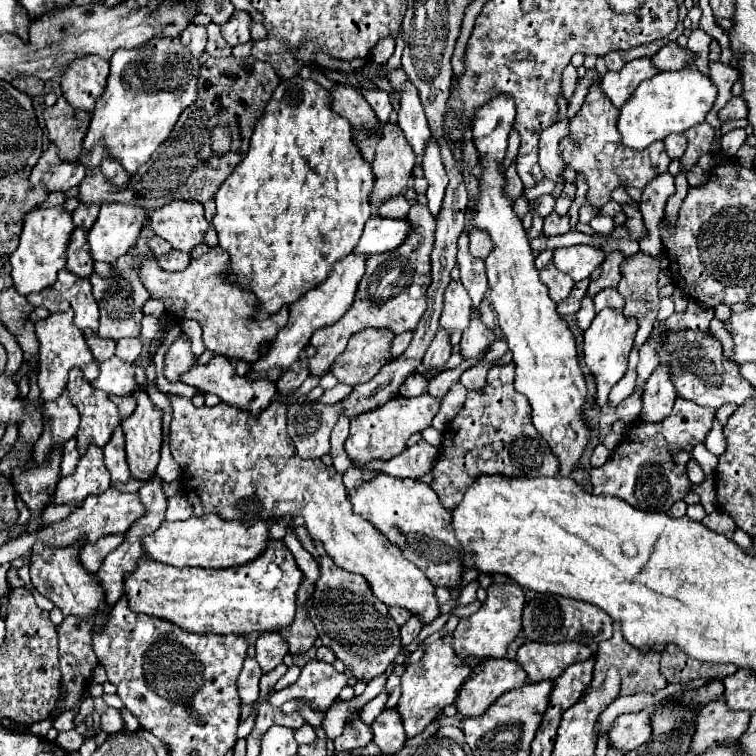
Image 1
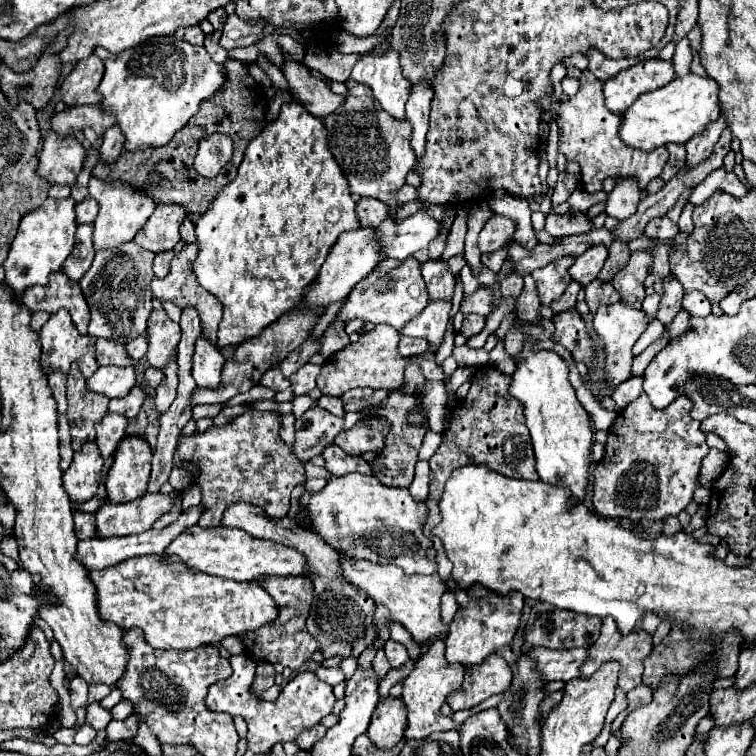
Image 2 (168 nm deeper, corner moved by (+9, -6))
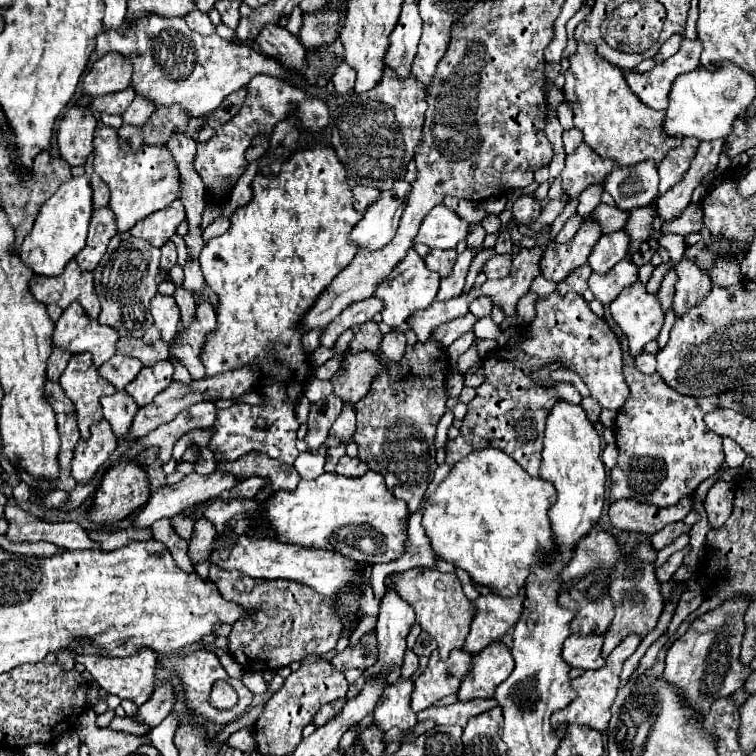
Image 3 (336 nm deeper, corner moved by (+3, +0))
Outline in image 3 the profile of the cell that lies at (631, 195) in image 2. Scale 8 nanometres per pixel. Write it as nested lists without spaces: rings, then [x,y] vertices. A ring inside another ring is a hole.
[[[654,161],[622,167],[614,165],[604,179],[604,189],[614,197],[620,209],[636,209],[650,205],[658,197],[658,171]]]

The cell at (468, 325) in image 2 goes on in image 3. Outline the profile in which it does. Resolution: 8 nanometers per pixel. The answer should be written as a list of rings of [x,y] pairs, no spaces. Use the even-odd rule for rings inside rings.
[[[476,297],[470,303],[470,313],[474,313],[478,319],[490,315],[490,311],[492,311],[492,299],[490,297]]]

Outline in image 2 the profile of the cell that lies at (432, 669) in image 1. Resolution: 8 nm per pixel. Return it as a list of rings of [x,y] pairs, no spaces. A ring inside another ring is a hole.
[[[434,641],[430,649],[418,659],[416,667],[412,669],[412,675],[404,679],[404,689],[402,689],[402,701],[408,709],[408,727],[404,737],[406,739],[418,739],[418,737],[428,737],[430,733],[436,731],[446,731],[446,729],[456,729],[456,723],[450,717],[444,717],[440,713],[442,703],[446,697],[460,687],[464,681],[464,667],[454,663],[450,665],[444,659],[444,641]]]

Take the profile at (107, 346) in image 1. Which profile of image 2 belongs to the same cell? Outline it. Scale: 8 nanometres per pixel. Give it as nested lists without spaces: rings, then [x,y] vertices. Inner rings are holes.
[[[96,339],[96,361],[98,361],[98,365],[118,365],[118,367],[136,365],[136,361],[132,361],[126,355],[124,345],[112,343],[106,339]]]

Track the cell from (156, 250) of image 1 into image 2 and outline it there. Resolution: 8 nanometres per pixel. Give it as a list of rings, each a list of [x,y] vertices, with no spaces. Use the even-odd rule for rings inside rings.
[[[134,241],[124,243],[122,247],[96,253],[92,267],[80,279],[80,289],[92,315],[88,335],[126,345],[146,331],[146,321],[152,313],[152,261],[154,253],[142,249]]]

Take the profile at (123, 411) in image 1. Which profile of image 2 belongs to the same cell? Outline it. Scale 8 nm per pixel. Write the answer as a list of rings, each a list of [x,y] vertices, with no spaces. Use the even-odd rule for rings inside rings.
[[[134,387],[126,397],[120,397],[120,399],[110,399],[110,405],[108,405],[108,411],[112,413],[120,413],[128,419],[136,417],[140,407],[142,407],[142,401],[144,401],[146,393],[142,391],[142,387]]]

